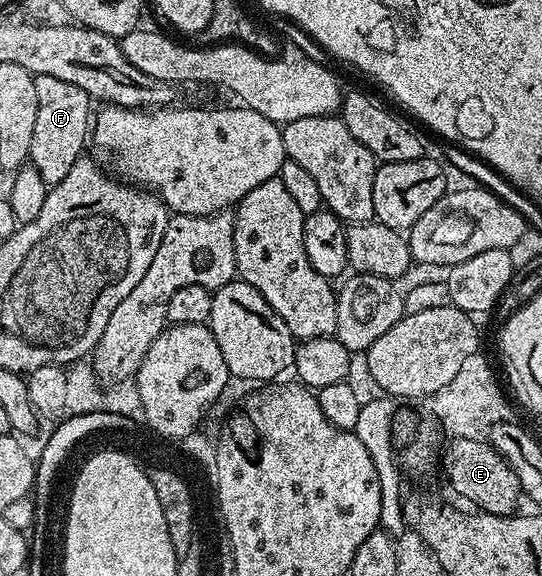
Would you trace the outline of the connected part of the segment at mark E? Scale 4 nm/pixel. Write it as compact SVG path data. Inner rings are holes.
M472 438L451 439L446 453L440 456L440 468L446 471L446 480L450 488L458 496L463 496L479 512L512 516L519 511L518 499L524 493L516 478L516 470L510 463L490 445L489 439L473 440Z

